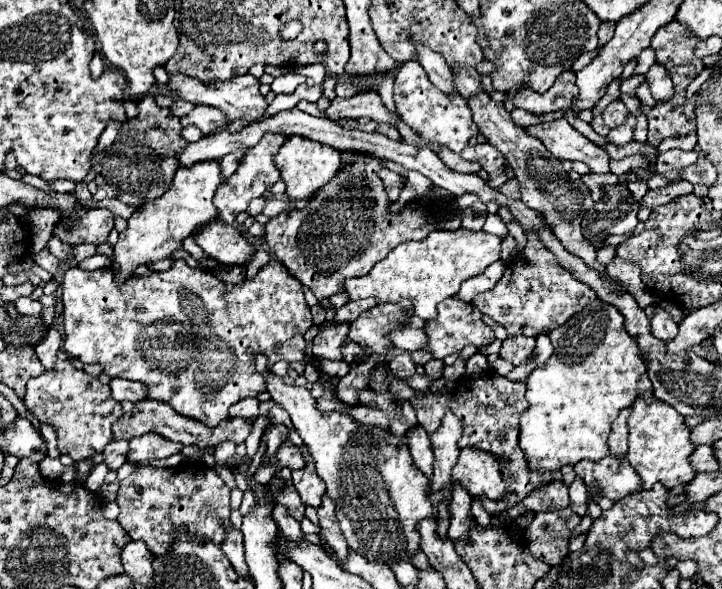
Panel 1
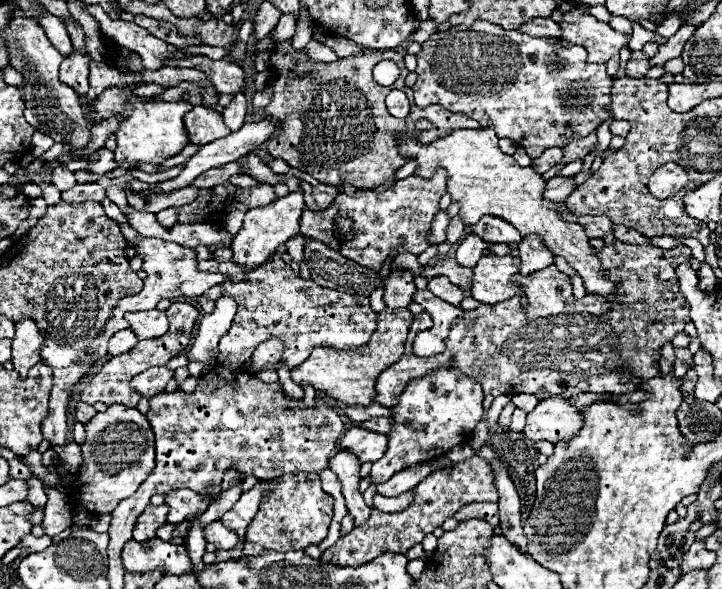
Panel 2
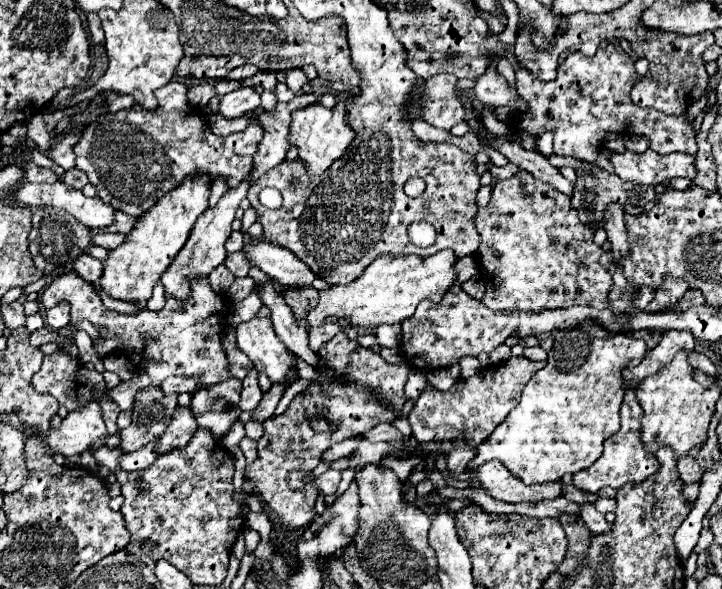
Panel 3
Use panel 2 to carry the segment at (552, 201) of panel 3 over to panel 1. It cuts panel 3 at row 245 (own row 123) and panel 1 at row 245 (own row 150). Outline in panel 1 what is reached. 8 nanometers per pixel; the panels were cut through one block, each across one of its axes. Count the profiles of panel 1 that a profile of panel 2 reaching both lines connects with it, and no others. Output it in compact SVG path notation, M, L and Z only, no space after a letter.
M526 232L528 244L518 258L518 264L508 264L504 276L496 286L488 292L478 294L472 304L494 322L504 326L508 334L522 334L522 336L540 336L548 334L556 326L564 324L568 318L578 314L584 306L596 300L596 292L590 290L586 284L572 278L572 274L556 264L552 252L540 244L536 232Z

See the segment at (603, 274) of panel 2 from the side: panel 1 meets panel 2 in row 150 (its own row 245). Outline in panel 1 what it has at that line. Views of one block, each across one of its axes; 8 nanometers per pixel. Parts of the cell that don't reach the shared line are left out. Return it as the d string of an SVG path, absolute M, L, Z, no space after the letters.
M434 230L422 242L404 242L396 246L370 270L370 274L362 278L348 278L346 292L350 300L376 296L380 302L398 302L410 296L414 304L414 314L424 320L434 320L436 306L442 300L454 296L464 280L482 274L492 262L500 260L500 244L500 236L488 234L484 230Z

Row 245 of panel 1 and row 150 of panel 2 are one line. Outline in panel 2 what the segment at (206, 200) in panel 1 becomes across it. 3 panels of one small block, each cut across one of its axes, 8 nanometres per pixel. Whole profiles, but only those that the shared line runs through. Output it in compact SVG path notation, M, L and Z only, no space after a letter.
M132 86L126 88L106 88L94 102L92 110L100 116L106 118L106 112L122 112L126 120L120 124L116 132L118 148L116 148L116 162L140 162L140 164L162 164L166 158L178 154L184 146L190 144L188 132L184 132L184 112L192 108L192 104L180 100L180 102L144 102L144 98L134 96L130 90Z

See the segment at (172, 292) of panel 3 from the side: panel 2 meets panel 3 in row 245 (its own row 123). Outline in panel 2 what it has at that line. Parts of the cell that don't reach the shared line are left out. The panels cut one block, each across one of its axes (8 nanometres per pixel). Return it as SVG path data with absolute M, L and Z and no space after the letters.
M194 106L192 112L184 116L184 124L192 144L208 144L208 140L216 140L220 136L228 136L230 128L224 124L222 114L216 110L208 110L204 106Z

